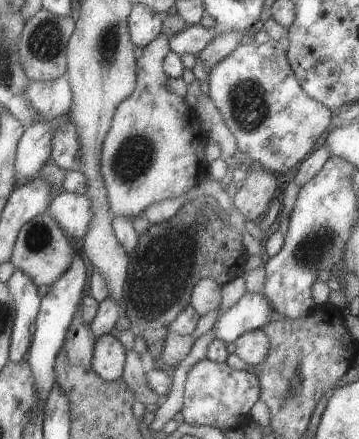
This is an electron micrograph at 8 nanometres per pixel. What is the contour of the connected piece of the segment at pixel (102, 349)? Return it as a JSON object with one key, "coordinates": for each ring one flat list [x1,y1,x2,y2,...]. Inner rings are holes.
{"coordinates":[[110,333,94,341,91,367,95,375,104,382,114,382,121,378,125,363,125,349]]}

